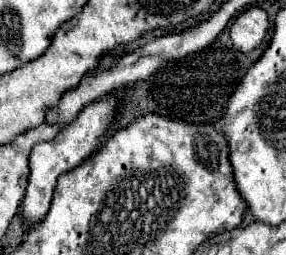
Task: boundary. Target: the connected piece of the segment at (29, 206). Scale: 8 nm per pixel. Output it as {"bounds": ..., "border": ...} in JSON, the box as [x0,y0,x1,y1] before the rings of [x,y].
{"bounds":[19,93,119,225],"border":[[[113,93],[105,99],[99,99],[91,105],[87,105],[65,129],[61,129],[57,133],[55,139],[39,143],[37,147],[33,147],[31,151],[31,159],[29,159],[29,177],[27,177],[27,189],[25,189],[25,197],[21,199],[21,207],[19,213],[23,217],[25,225],[35,225],[41,223],[51,207],[51,199],[53,199],[53,191],[55,191],[55,183],[57,177],[65,171],[71,171],[73,167],[81,165],[89,155],[93,155],[93,151],[105,141],[105,135],[115,119],[115,109],[119,103],[119,95]]]}

